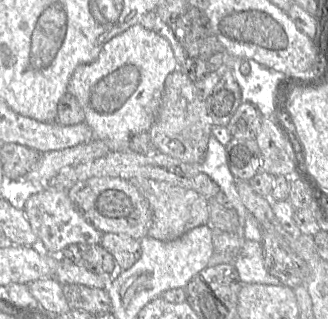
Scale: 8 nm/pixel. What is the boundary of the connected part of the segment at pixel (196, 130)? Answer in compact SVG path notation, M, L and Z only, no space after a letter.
M179 68L169 73L157 115L148 131L155 149L181 162L199 166L206 156L213 126L205 100L198 96L194 82Z

